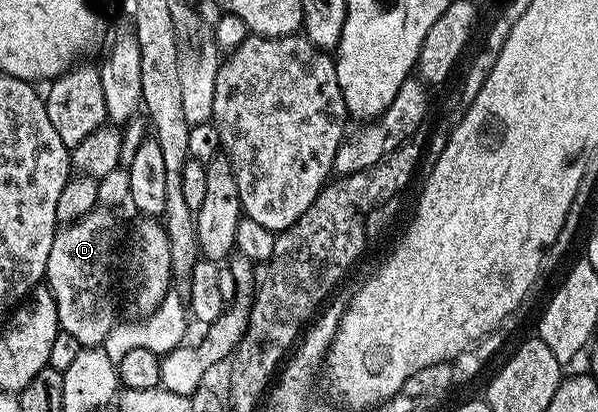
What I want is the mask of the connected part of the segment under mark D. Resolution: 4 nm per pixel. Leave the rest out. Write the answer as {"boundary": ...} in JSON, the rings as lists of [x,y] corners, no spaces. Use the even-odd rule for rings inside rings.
{"boundary":[[[105,207],[93,209],[88,215],[61,226],[52,239],[44,284],[55,299],[59,330],[73,335],[76,343],[84,347],[101,346],[116,324],[114,248],[118,245],[118,215]]]}

